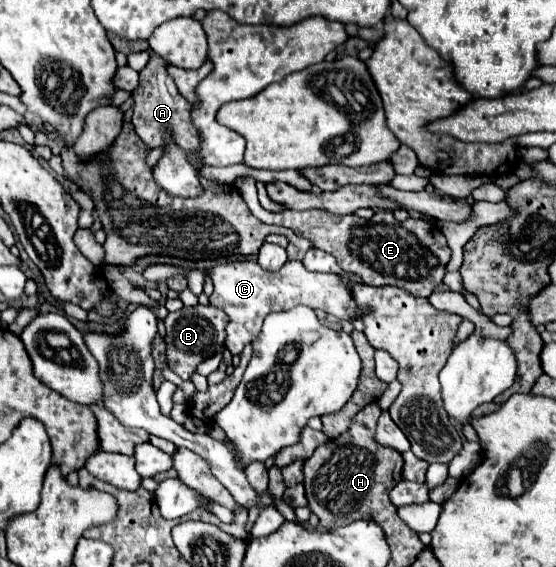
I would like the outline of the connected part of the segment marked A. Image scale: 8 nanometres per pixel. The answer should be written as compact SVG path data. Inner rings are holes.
M152 52L146 68L140 70L140 84L132 92L134 94L134 114L132 114L134 130L142 138L142 142L150 148L164 146L162 142L166 140L166 136L170 136L182 150L198 152L200 150L200 134L198 134L198 128L194 128L192 118L190 118L192 106L188 104L188 100L182 98L182 94L178 92L172 76L168 74L166 68L168 68L168 62L162 60L162 56Z

